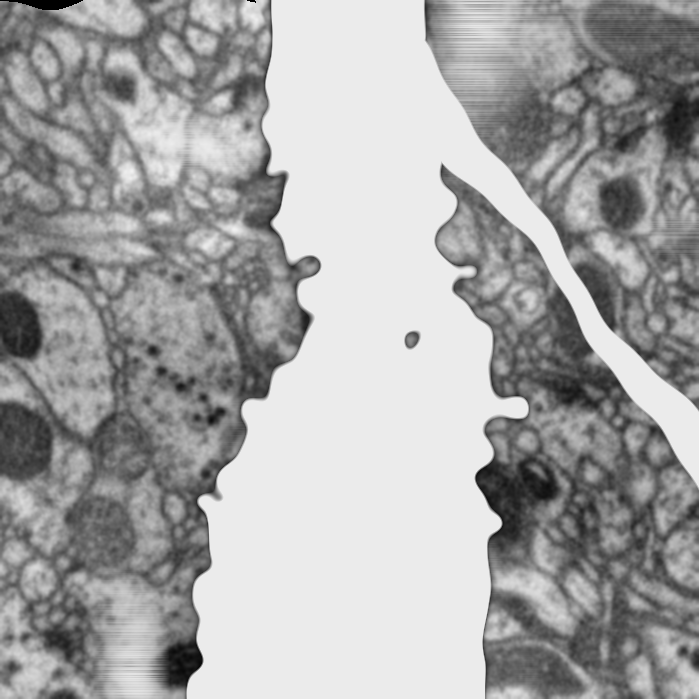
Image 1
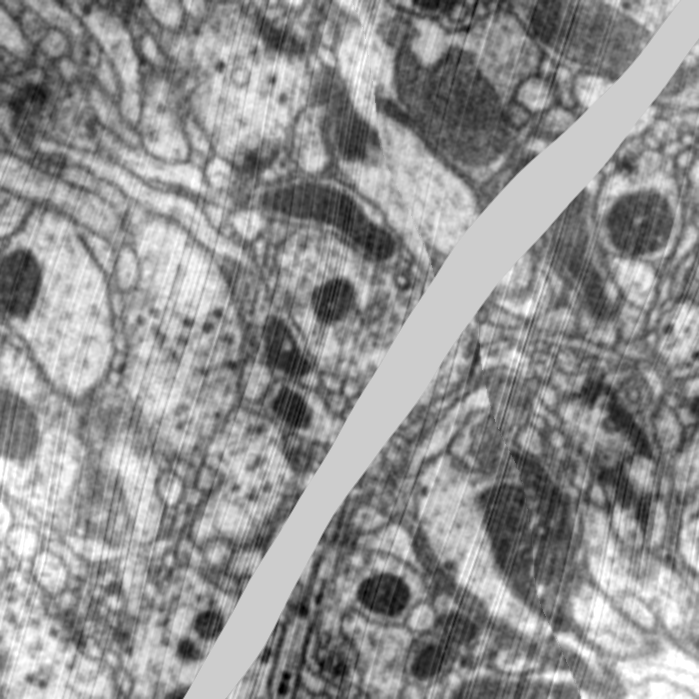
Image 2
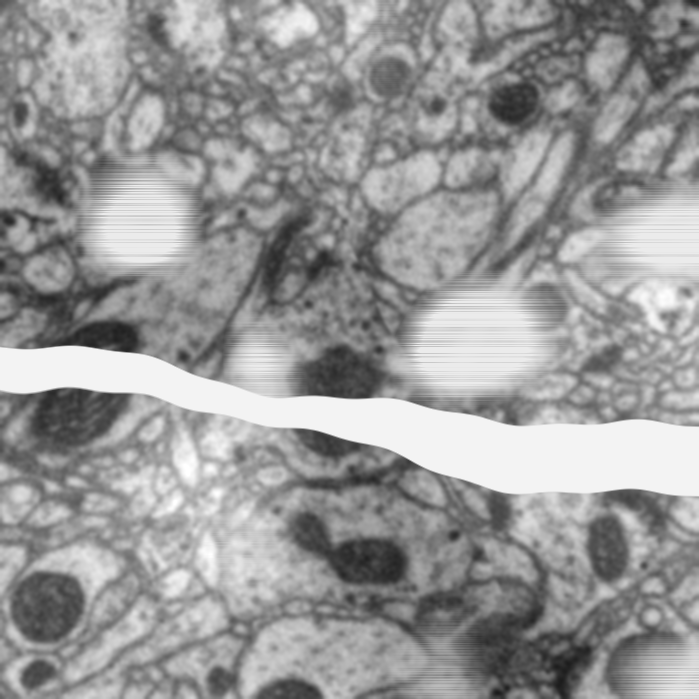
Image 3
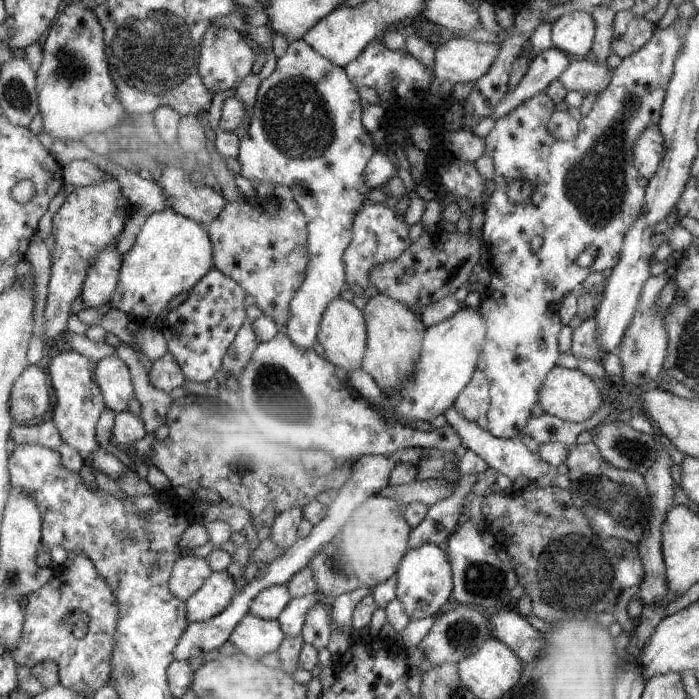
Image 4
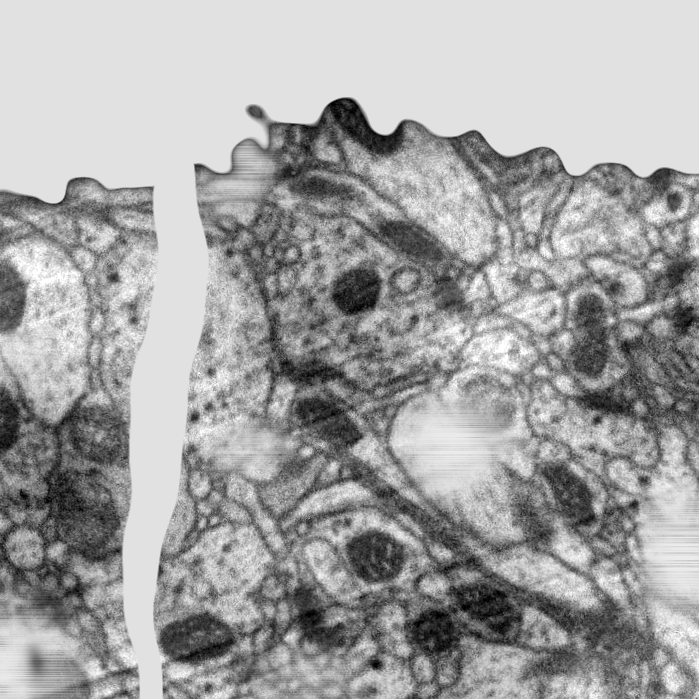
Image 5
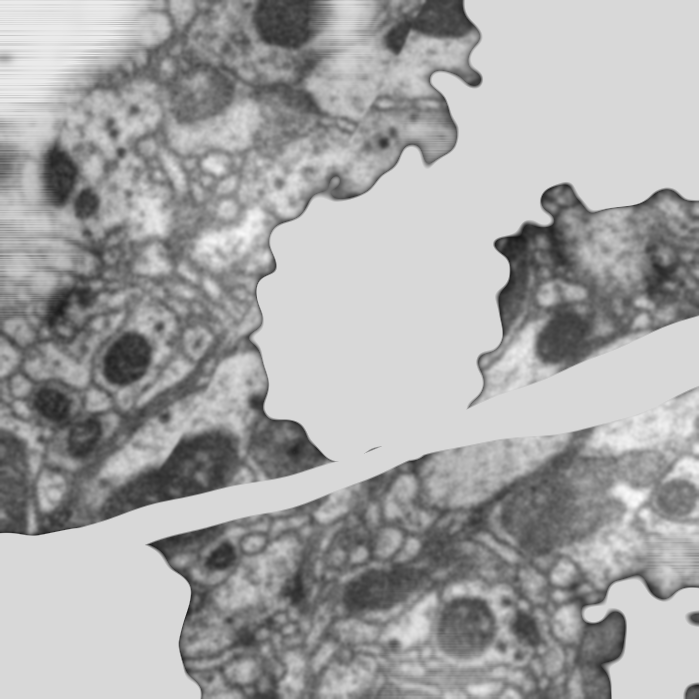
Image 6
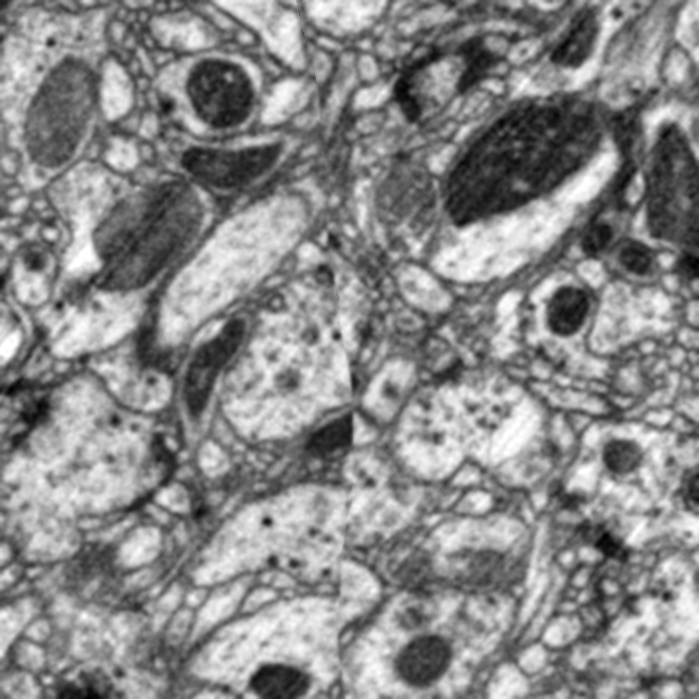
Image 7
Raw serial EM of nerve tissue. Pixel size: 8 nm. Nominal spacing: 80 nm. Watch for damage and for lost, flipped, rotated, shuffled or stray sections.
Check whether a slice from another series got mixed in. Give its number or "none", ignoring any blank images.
4

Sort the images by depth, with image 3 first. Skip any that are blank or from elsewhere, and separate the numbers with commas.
3, 5, 1, 6, 2, 7

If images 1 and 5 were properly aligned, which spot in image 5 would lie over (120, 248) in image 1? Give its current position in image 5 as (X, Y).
(116, 213)

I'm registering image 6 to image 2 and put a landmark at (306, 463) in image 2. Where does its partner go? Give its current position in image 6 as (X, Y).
(235, 304)

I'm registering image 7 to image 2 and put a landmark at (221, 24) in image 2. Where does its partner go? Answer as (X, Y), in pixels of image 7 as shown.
(22, 488)

